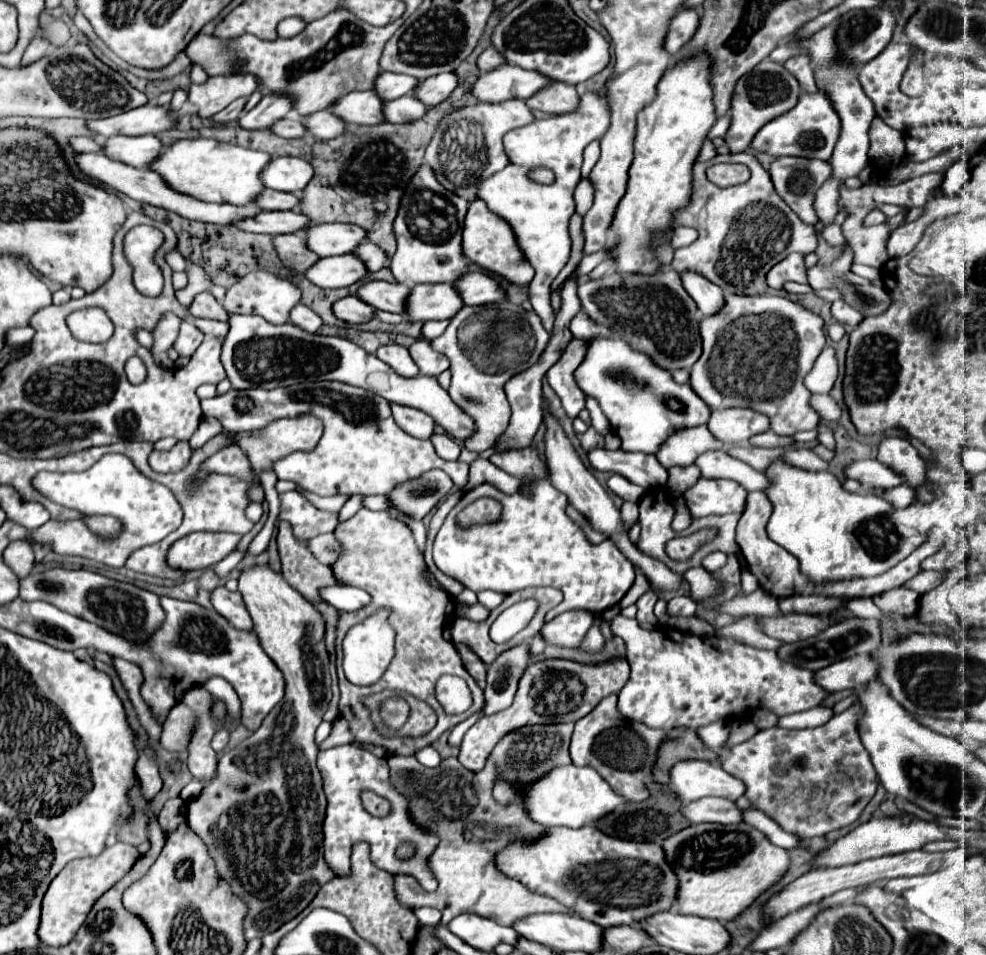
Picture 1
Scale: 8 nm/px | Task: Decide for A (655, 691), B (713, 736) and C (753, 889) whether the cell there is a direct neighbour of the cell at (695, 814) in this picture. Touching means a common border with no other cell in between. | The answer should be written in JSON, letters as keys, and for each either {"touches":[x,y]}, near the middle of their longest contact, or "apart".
{"A":"apart","B":"apart","C":{"touches":[716,823]}}

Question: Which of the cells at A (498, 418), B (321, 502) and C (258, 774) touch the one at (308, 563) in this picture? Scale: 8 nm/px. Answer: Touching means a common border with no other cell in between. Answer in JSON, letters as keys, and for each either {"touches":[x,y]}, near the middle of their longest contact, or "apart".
{"A":"apart","B":"apart","C":{"touches":[307,600]}}

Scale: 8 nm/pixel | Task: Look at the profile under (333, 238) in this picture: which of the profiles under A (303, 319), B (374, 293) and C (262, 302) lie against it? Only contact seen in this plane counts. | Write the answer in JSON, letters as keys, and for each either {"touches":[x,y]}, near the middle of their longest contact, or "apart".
{"A":"apart","B":"apart","C":"apart"}

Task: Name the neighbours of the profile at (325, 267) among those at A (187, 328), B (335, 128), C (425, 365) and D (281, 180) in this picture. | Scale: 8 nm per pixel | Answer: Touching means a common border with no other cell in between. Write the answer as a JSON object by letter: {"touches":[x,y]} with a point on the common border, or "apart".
{"A":"apart","B":"apart","C":"apart","D":"apart"}

